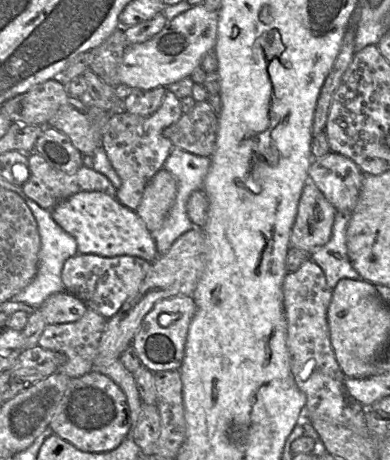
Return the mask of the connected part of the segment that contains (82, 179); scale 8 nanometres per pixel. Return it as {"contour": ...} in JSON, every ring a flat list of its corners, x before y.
{"contour":[[36,152,28,154,28,167,30,175,21,186,22,190,44,209,51,210,60,202,81,191,103,191,115,195,117,190,106,176,95,171,92,167,83,165,74,173,66,173,53,168]]}

